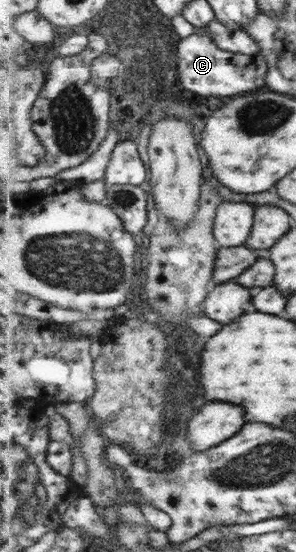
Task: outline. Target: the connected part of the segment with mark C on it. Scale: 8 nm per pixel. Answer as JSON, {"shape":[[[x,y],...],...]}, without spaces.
{"shape":[[[215,25],[200,28],[180,42],[180,76],[188,90],[200,96],[236,96],[255,91],[266,84],[268,63],[259,55],[222,50],[215,37]]]}

